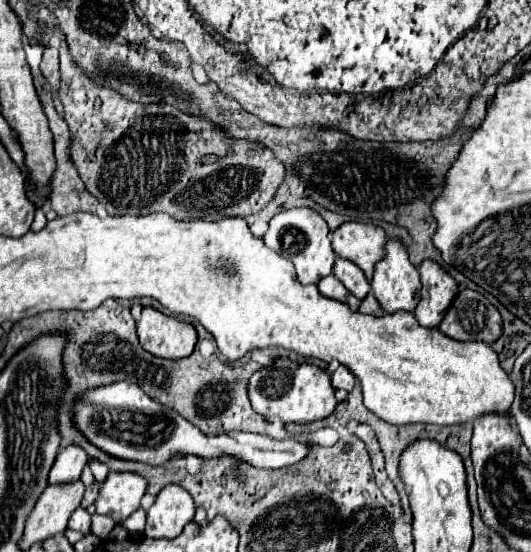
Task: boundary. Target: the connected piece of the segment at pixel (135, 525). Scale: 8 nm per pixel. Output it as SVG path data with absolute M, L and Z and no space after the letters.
M137 509L131 517L127 517L125 521L121 521L119 523L129 535L133 535L133 533L143 533L143 529L145 529L146 525L146 512L143 509Z

